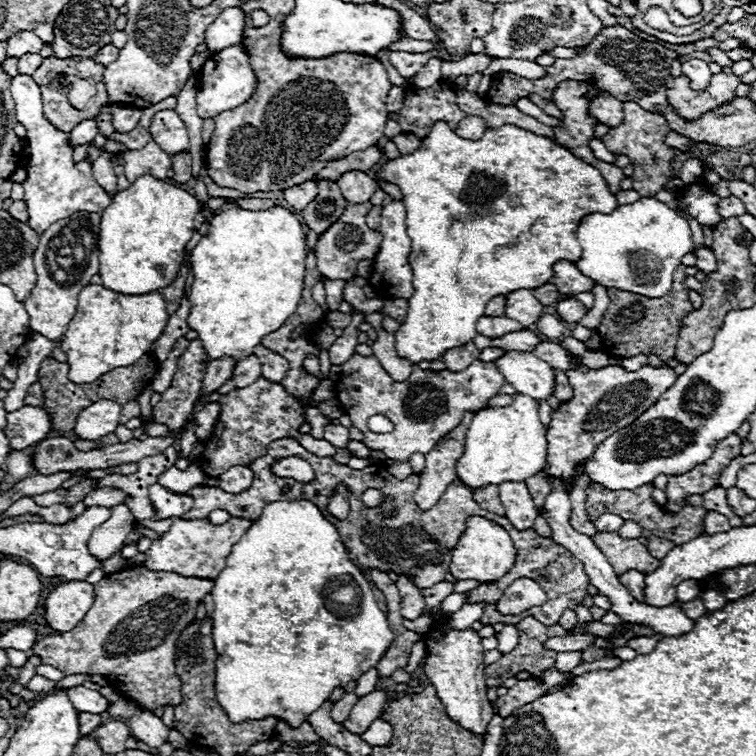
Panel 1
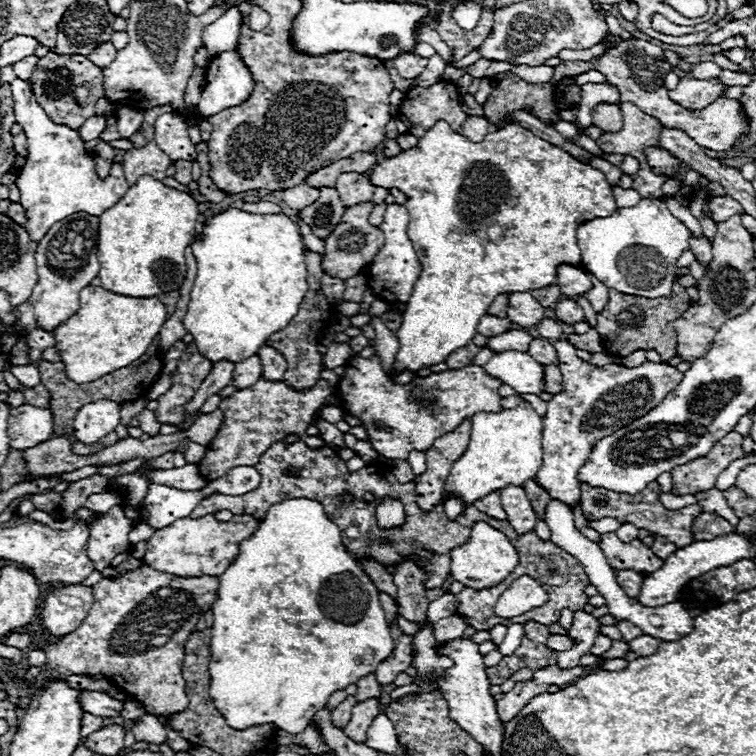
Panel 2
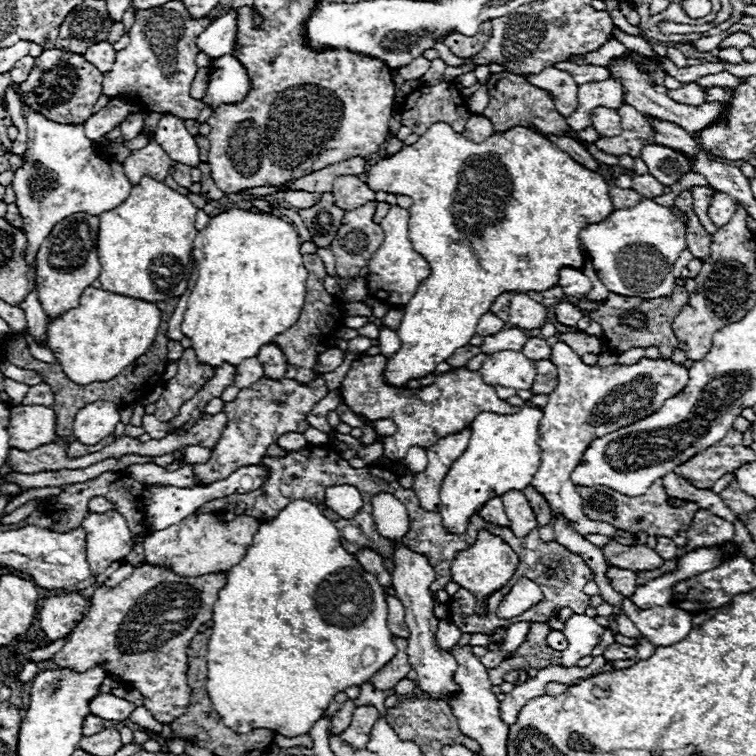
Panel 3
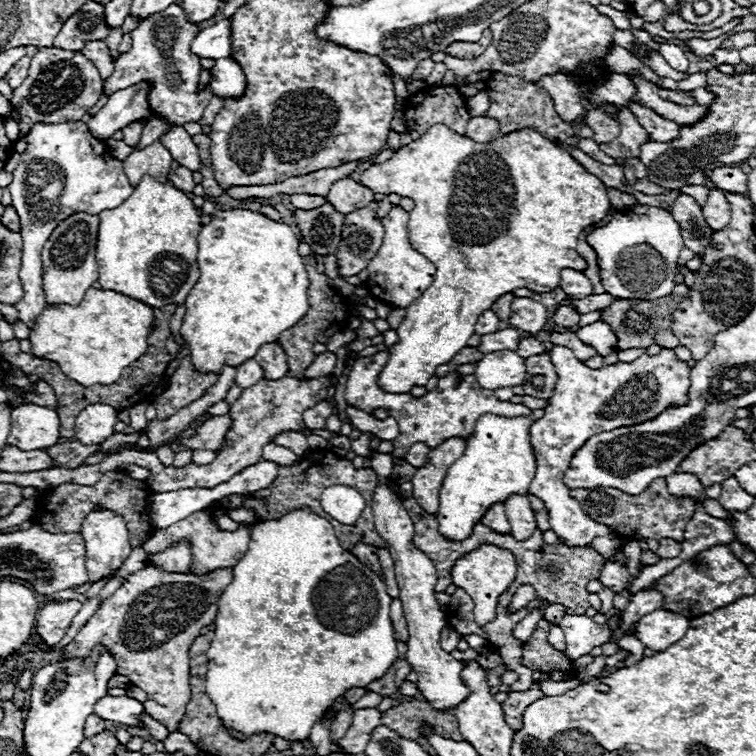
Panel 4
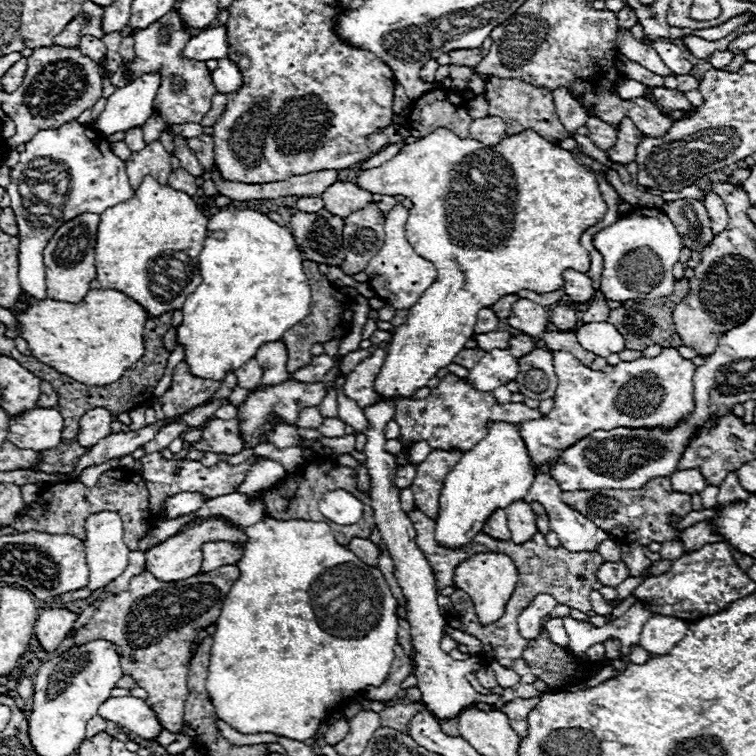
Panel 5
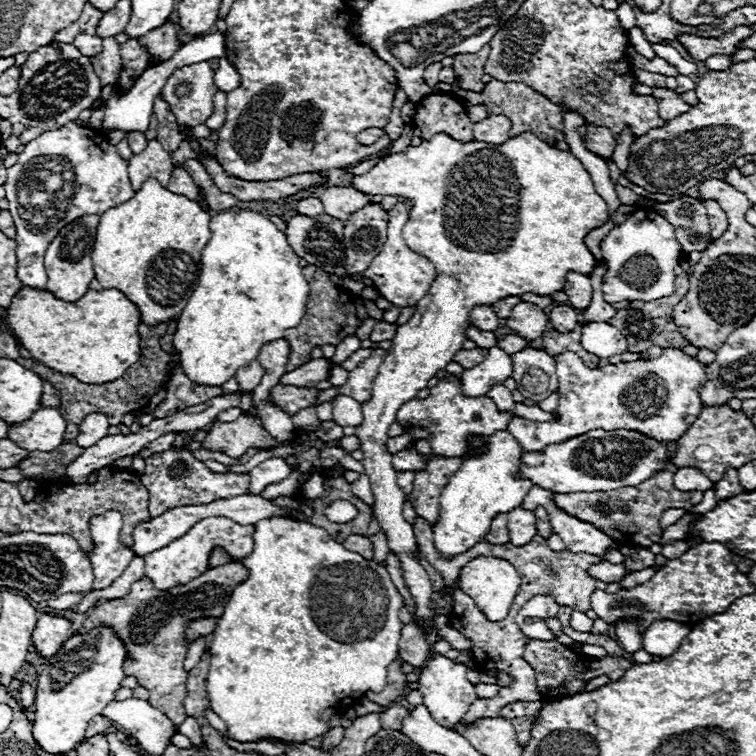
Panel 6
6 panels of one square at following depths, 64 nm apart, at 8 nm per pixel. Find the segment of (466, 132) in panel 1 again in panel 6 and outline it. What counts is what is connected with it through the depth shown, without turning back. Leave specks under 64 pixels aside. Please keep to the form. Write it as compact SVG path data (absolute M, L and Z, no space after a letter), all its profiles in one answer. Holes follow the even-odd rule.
M488 116L486 120L474 124L474 140L488 144L504 144L510 138L510 120L506 116Z

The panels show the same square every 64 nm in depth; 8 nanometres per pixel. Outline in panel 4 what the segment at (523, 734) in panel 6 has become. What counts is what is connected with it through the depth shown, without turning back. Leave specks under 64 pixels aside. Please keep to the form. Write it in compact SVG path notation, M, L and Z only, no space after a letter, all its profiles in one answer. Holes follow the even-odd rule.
M532 686L528 692L512 692L508 694L508 698L502 702L502 710L504 710L504 716L506 716L506 722L510 724L512 730L520 730L522 728L522 716L524 716L524 710L536 702L540 696L544 696L540 692L540 686Z

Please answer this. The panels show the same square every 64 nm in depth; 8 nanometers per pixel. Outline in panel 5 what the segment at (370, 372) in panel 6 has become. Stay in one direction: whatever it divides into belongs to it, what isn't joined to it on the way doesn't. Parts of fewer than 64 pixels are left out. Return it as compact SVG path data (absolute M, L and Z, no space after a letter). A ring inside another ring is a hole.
M378 348L376 352L372 352L370 358L366 358L364 362L360 362L346 378L346 384L342 386L342 392L352 398L354 402L358 402L360 408L366 408L370 404L374 404L378 400L378 394L374 390L374 378L382 368L386 352L382 348Z

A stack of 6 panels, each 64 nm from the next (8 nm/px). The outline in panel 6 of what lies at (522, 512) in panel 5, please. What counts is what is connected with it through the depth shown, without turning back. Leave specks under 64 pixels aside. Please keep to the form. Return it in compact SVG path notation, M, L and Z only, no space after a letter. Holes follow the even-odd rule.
M516 508L508 514L508 530L510 530L510 544L524 546L528 540L536 536L536 516L530 510Z

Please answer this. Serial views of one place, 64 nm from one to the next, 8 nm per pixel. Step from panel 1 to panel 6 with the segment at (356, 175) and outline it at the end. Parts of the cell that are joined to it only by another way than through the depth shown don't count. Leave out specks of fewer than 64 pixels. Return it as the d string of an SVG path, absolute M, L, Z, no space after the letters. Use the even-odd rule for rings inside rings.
M342 186L342 188L324 190L320 200L324 204L324 214L346 222L352 212L364 208L370 202L370 196L354 190L352 186Z

